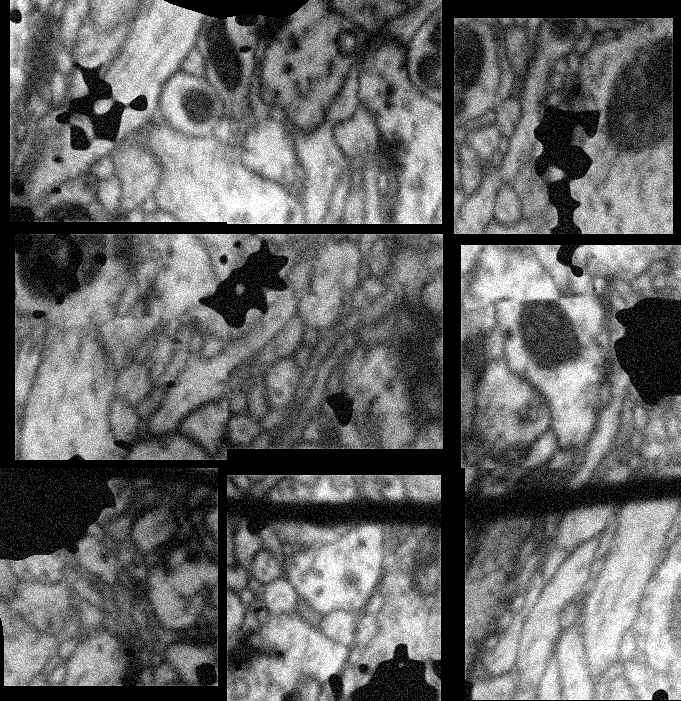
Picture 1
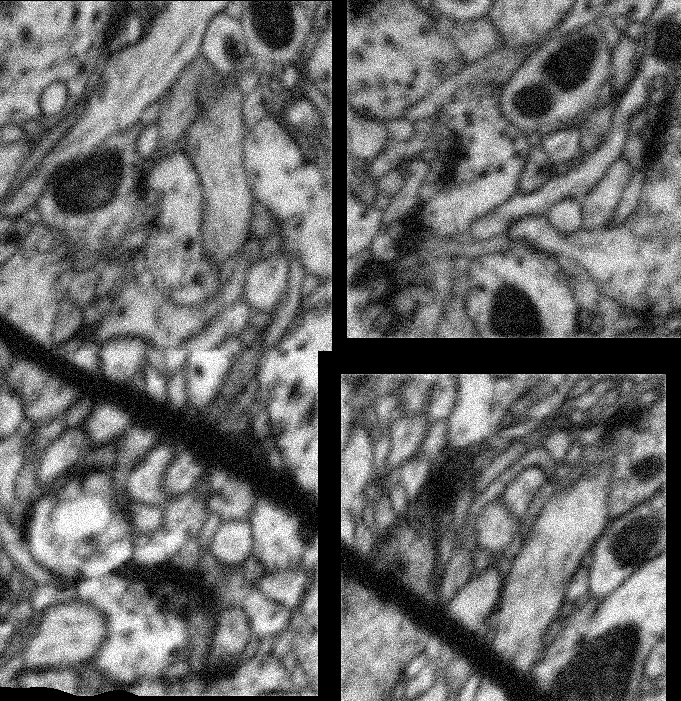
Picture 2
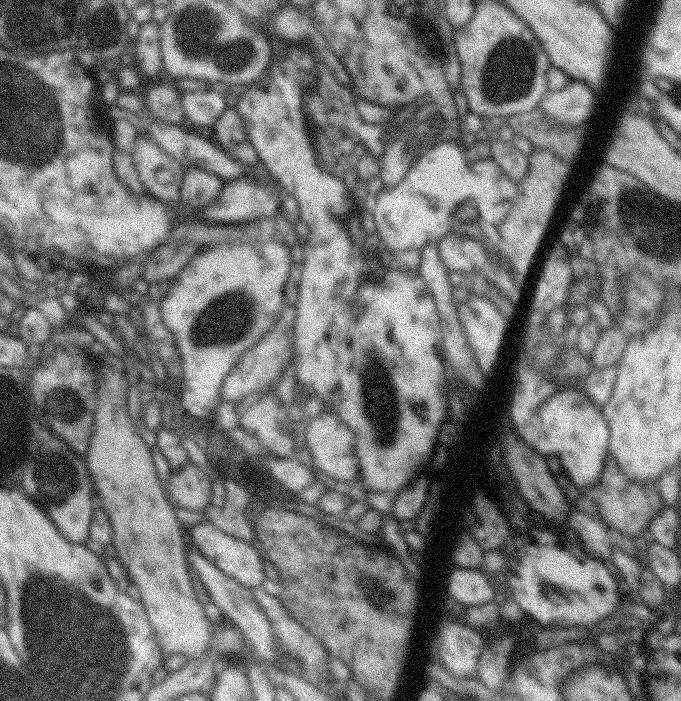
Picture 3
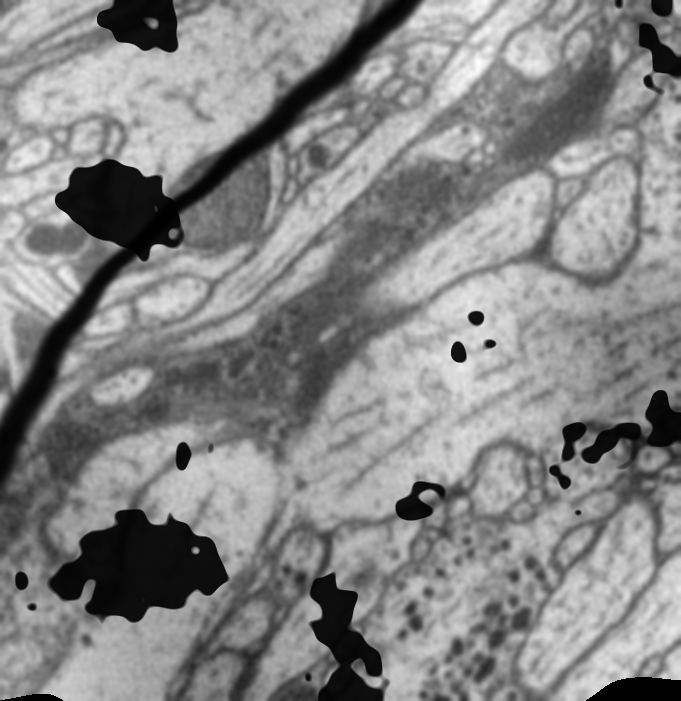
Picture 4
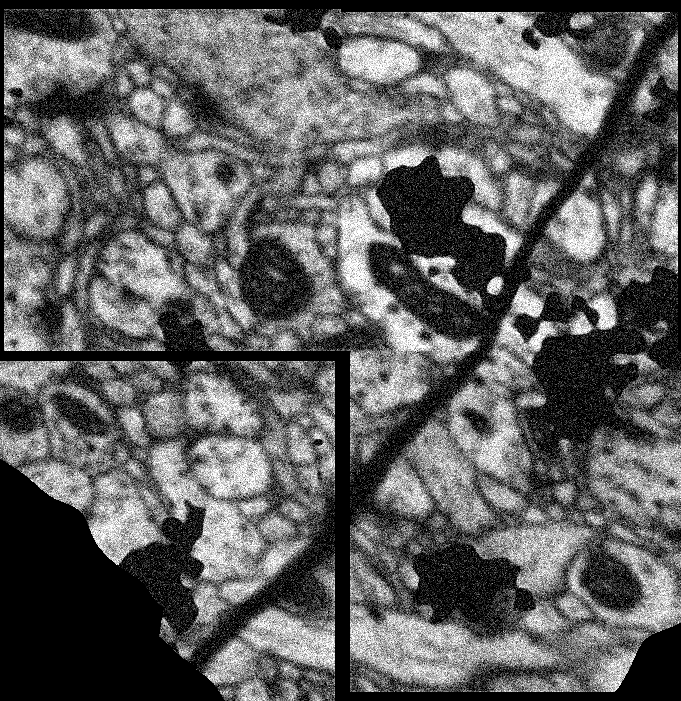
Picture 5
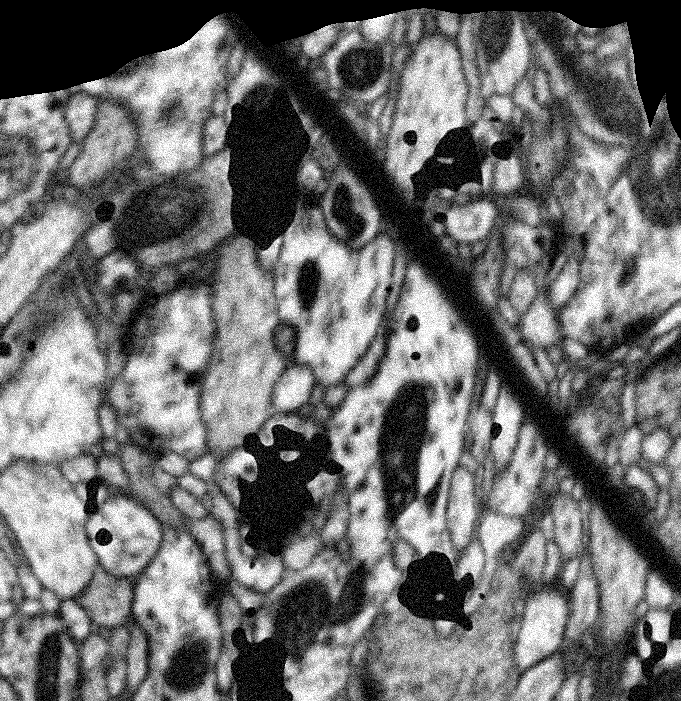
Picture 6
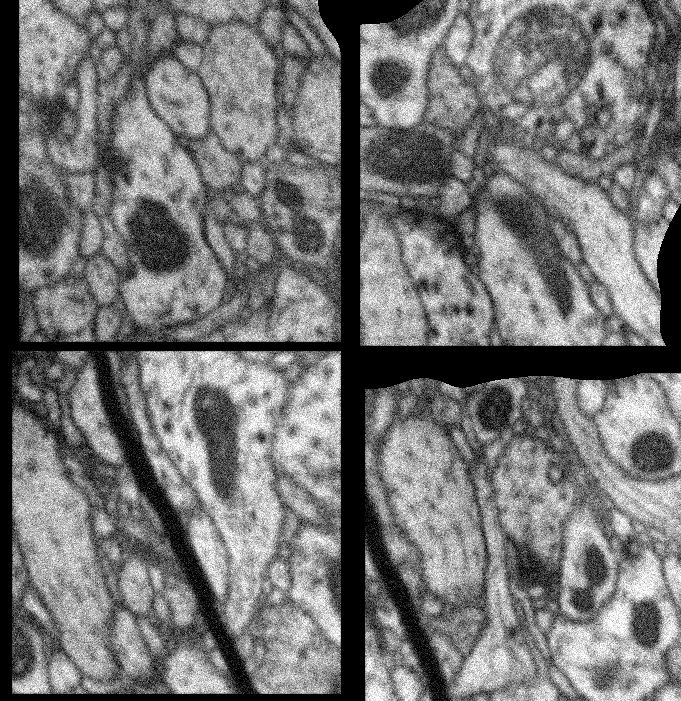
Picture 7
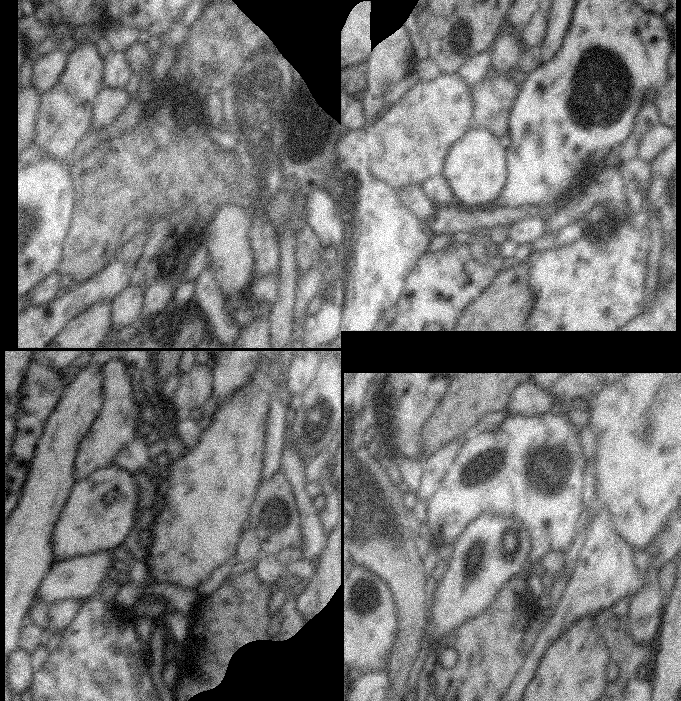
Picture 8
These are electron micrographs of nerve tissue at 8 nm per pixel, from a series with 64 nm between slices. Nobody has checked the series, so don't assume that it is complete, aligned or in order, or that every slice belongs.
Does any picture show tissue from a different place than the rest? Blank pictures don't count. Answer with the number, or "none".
4

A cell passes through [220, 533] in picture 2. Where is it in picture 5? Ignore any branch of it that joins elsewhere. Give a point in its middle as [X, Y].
[160, 204]

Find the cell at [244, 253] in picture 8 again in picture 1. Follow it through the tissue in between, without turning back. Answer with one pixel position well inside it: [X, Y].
[588, 517]

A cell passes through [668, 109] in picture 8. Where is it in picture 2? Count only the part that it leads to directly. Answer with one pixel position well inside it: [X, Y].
[184, 518]

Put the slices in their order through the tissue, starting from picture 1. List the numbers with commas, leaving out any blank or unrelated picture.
1, 2, 3, 5, 6, 7, 8

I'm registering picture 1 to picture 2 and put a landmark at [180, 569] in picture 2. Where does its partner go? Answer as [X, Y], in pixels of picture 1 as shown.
[250, 642]

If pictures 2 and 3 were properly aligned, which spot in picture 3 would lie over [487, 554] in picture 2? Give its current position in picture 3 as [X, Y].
[200, 510]

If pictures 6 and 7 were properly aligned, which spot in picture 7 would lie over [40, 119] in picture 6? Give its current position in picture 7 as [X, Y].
[495, 21]

